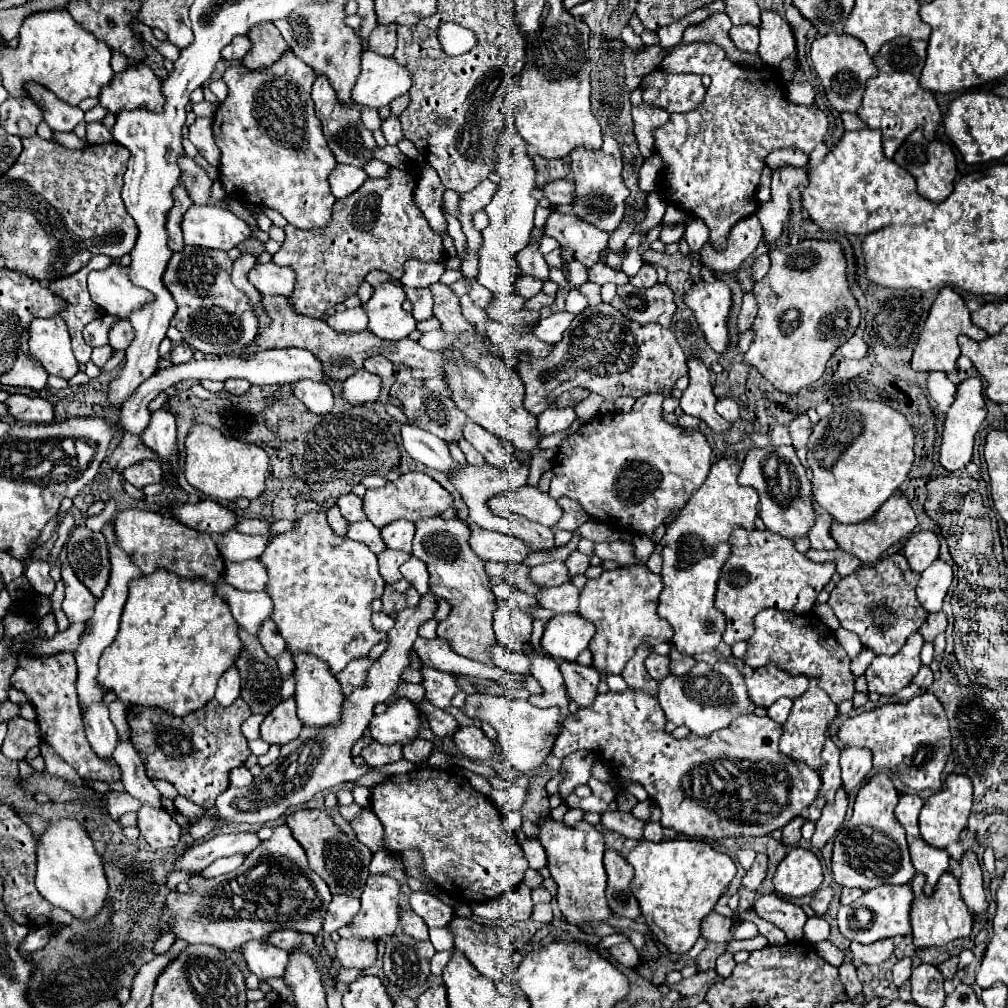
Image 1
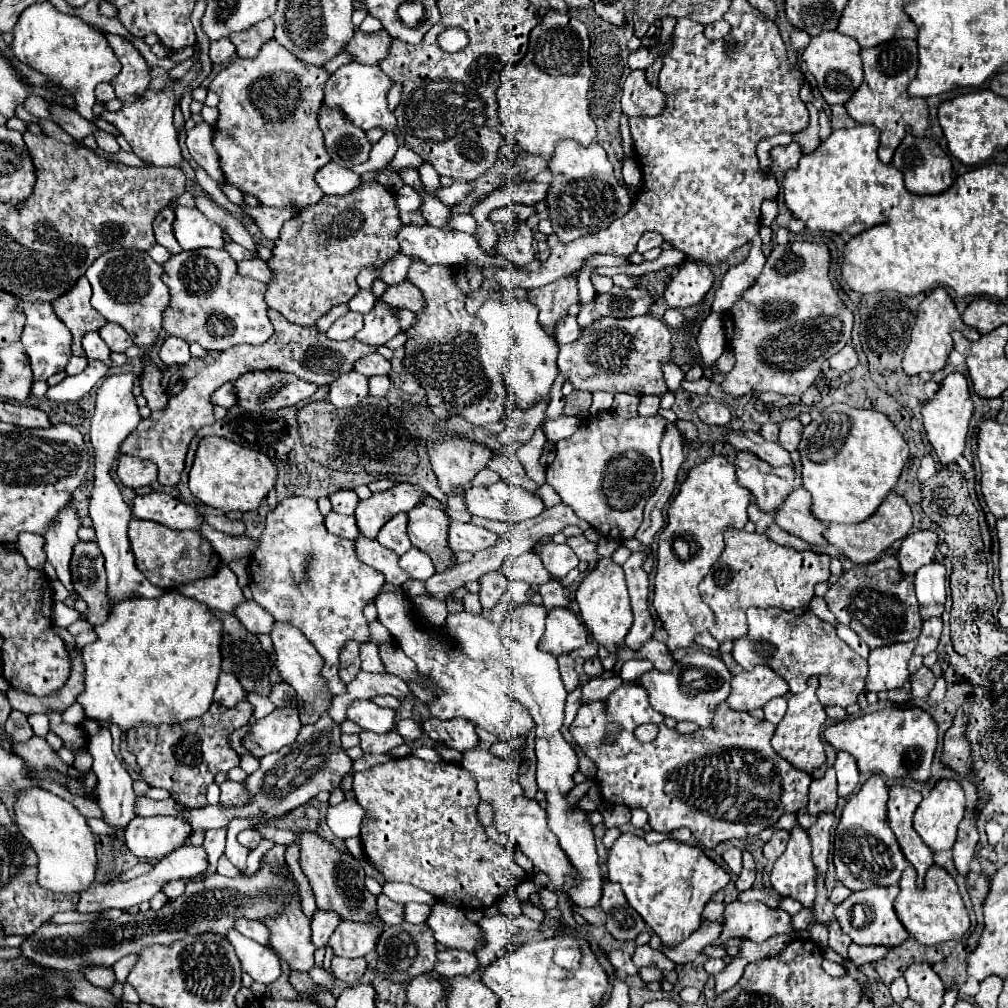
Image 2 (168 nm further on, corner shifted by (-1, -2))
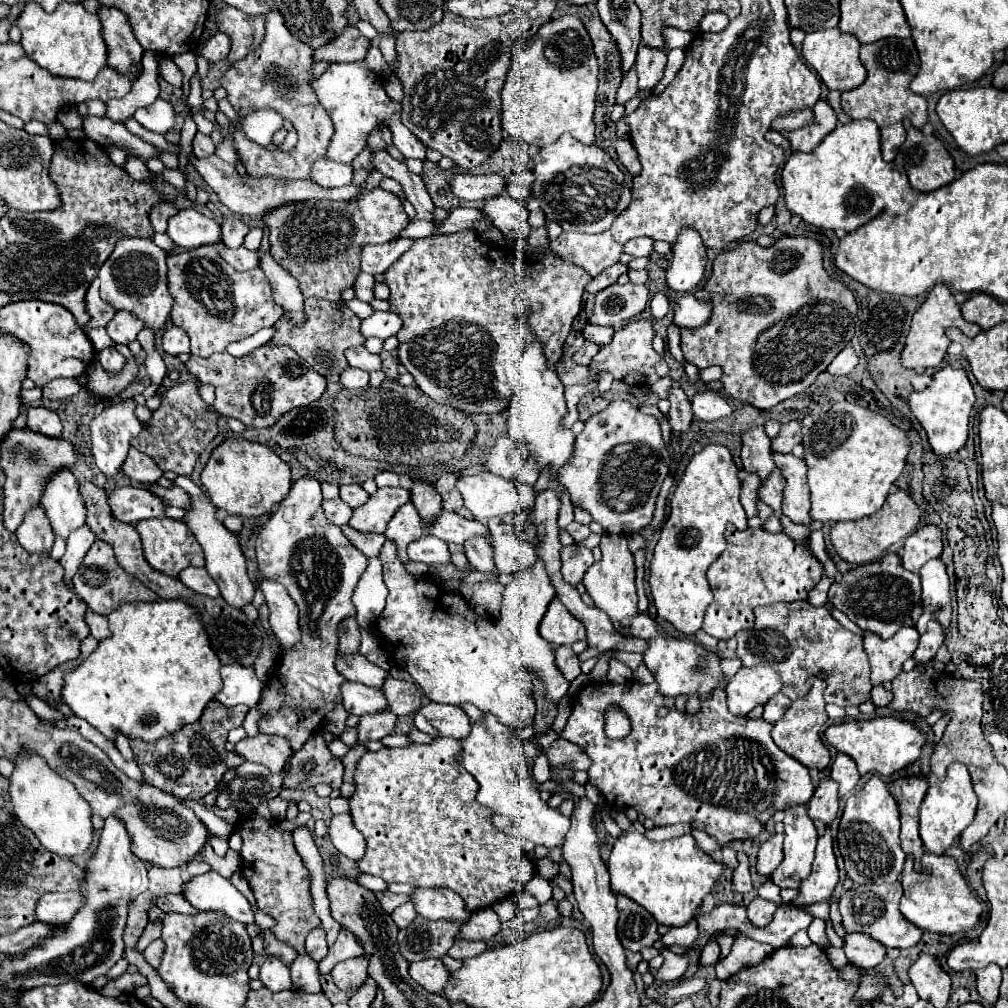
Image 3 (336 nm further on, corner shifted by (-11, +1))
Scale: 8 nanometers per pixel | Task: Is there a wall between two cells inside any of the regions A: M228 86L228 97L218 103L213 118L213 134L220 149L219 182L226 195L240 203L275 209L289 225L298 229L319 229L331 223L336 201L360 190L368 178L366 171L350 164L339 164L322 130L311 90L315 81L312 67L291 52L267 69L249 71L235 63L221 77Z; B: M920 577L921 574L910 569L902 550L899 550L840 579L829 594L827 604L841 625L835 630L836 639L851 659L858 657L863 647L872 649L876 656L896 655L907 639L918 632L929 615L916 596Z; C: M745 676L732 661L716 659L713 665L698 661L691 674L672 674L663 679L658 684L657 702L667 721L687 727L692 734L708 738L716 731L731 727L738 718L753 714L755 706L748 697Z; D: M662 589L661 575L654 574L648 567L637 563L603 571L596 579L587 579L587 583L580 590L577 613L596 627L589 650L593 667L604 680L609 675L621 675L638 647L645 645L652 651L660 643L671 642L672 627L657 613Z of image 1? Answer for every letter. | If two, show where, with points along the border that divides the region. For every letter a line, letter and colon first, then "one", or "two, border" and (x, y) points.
A: two, border (338, 163), (327, 177), (331, 193), (337, 199)
B: two, border (841, 628), (846, 628), (853, 632), (863, 646)
C: one
D: one

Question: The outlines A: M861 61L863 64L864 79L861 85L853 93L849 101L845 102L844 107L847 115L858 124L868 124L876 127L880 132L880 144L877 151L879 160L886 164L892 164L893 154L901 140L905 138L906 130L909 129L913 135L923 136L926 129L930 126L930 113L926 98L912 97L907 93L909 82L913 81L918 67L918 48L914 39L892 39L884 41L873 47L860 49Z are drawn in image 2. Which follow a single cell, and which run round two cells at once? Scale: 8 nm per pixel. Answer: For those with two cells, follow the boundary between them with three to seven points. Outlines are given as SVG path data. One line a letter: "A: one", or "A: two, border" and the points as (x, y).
A: one

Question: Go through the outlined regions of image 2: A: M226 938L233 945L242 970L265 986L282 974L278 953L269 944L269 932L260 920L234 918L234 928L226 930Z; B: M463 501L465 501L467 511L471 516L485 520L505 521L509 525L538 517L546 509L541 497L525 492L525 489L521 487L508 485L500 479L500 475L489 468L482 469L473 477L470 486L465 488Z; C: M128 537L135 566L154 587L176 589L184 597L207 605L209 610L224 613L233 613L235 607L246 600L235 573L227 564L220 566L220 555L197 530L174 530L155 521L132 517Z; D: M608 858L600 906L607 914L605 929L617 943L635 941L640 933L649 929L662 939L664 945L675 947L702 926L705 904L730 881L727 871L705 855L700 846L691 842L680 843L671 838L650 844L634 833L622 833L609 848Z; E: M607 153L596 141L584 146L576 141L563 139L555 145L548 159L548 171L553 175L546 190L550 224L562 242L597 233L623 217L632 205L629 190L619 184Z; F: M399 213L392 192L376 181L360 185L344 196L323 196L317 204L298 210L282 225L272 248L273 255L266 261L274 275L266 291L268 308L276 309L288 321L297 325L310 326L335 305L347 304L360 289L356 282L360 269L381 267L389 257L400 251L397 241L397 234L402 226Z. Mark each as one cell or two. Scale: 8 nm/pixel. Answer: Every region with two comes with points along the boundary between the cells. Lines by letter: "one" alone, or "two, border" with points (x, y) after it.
A: two, border (234, 929), (251, 939), (269, 946)
B: two, border (499, 477), (492, 483), (470, 486)
C: two, border (221, 567), (210, 576), (183, 582), (175, 588)
D: two, border (605, 879), (619, 887), (625, 900), (649, 928)
E: one
F: one

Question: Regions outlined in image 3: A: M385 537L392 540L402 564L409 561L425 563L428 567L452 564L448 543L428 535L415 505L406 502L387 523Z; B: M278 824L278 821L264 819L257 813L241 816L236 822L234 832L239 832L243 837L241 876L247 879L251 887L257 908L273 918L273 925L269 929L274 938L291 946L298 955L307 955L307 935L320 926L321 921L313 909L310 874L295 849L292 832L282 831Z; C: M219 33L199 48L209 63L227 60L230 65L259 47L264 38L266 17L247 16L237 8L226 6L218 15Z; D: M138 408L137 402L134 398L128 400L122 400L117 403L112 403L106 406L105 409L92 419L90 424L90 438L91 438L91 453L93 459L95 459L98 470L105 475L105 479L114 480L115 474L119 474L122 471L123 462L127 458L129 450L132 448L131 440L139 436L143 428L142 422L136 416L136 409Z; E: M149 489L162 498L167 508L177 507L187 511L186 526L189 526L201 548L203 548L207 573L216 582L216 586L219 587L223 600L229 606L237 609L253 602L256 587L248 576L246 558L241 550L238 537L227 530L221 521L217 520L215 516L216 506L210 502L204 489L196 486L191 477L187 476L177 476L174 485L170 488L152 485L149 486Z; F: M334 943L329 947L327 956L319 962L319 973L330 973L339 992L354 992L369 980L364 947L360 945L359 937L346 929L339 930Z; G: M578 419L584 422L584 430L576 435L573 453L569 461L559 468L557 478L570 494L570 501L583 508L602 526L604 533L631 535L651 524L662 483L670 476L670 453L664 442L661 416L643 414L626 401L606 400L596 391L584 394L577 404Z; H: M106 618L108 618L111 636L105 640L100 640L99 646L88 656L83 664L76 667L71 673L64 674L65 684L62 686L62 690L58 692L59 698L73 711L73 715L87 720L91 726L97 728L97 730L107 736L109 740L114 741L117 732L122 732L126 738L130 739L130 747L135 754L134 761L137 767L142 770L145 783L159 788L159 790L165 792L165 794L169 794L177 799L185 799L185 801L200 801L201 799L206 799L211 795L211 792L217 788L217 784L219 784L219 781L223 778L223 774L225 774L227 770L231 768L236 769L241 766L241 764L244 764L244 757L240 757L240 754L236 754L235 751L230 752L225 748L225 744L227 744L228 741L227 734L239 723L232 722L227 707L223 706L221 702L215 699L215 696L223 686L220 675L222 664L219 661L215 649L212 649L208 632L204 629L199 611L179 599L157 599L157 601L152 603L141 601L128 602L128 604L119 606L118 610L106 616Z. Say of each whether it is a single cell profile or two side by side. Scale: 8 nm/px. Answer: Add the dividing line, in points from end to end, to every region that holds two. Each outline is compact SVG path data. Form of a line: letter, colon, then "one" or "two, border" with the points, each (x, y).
A: two, border (427, 534), (419, 536), (406, 548), (407, 557), (410, 560)
B: one
C: two, border (220, 32), (222, 31), (231, 42), (226, 58)
D: one
E: two, border (174, 485), (178, 485), (187, 493), (191, 501), (187, 511)
F: two, border (363, 956), (356, 955), (343, 959), (330, 972)
G: two, border (610, 403), (601, 411), (594, 413), (585, 423)
H: two, border (214, 699), (205, 706), (195, 721), (186, 723), (173, 732), (153, 740), (130, 739)

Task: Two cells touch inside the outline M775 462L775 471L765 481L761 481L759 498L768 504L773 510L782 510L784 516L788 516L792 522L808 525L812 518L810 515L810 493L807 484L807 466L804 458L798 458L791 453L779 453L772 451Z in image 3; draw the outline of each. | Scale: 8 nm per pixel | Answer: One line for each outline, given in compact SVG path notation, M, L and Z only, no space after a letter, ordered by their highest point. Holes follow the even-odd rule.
M772 451L772 458L786 481L783 491L782 514L797 524L810 524L812 518L807 484L808 469L804 458L798 458L791 453L775 451Z
M775 467L774 473L769 475L765 481L761 481L759 498L765 504L768 504L773 510L782 510L783 491L786 486L783 474L779 468Z

